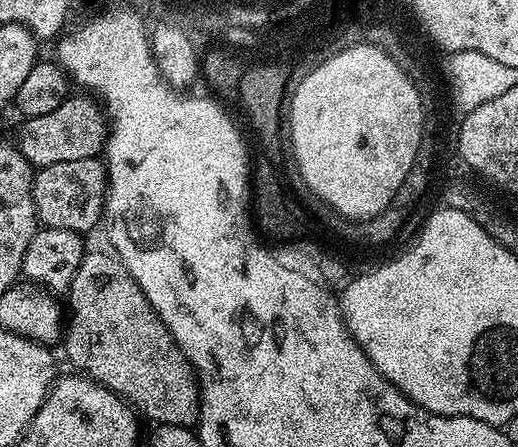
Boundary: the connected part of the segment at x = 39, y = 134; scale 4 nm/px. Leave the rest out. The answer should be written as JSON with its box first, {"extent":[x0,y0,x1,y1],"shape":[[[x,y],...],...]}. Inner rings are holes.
{"extent":[16,96,108,168],"shape":[[[68,96],[59,106],[52,108],[52,112],[47,112],[44,116],[25,119],[21,123],[23,126],[18,130],[16,145],[19,152],[24,156],[24,160],[28,160],[30,165],[35,168],[41,168],[48,164],[64,164],[64,160],[93,158],[103,153],[104,143],[108,133],[108,126],[104,121],[104,110],[93,97],[85,97],[74,98],[74,96]]]}

